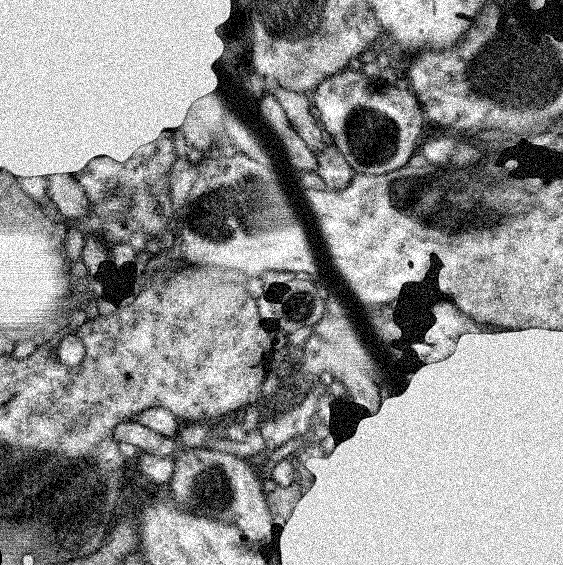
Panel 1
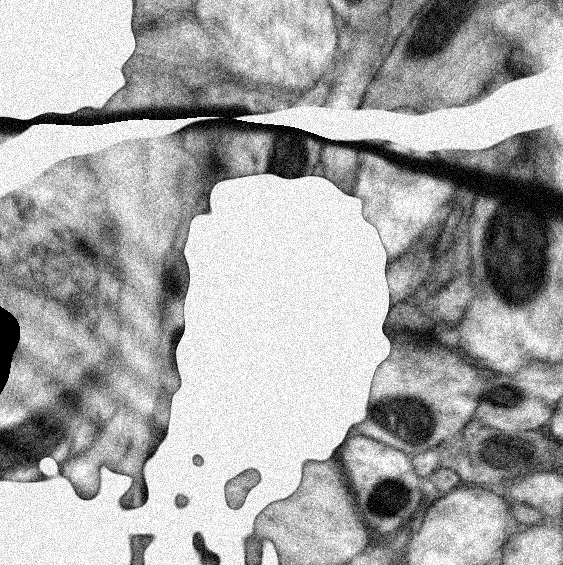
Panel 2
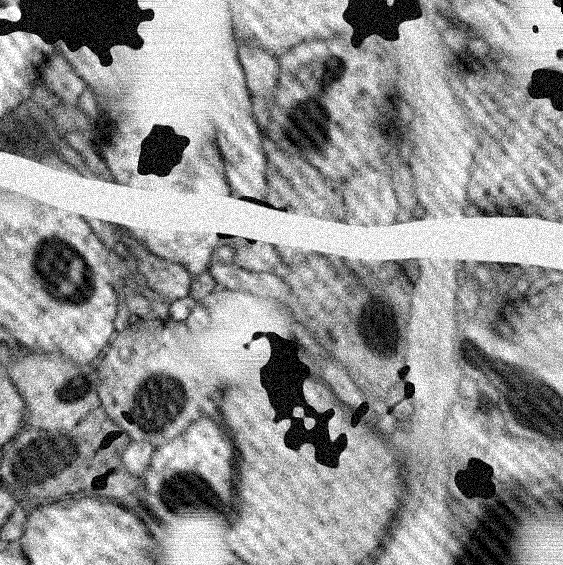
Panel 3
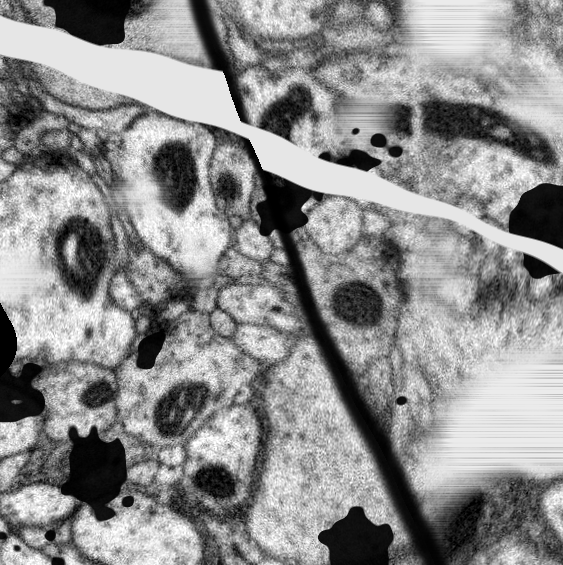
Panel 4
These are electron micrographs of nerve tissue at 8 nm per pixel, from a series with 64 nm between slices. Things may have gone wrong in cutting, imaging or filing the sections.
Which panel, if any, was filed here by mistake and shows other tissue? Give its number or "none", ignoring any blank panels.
1

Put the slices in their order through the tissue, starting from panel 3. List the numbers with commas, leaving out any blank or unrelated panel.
3, 2, 4

